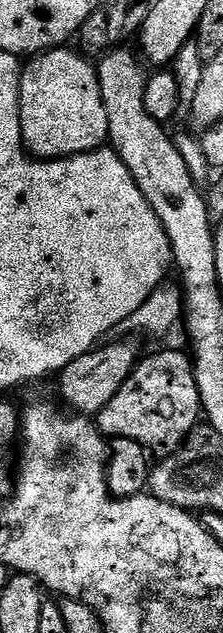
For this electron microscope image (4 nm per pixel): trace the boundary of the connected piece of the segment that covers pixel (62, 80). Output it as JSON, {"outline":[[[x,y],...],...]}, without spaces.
{"outline":[[[54,49],[30,58],[21,73],[21,140],[34,159],[82,155],[98,150],[109,138],[97,68],[84,54],[69,50]]]}

